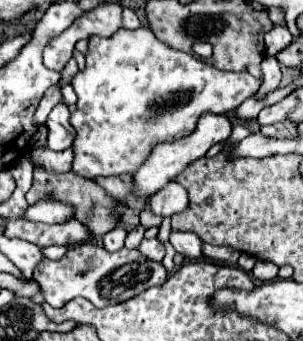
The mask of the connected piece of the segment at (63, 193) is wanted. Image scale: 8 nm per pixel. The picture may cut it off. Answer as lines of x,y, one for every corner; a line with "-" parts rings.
35,167
35,179
33,179
33,187
27,193
27,202
29,205
35,205
41,199
55,199
55,201
71,203
75,207
77,221
85,223
85,227
89,227
89,233
93,237
103,237
107,231
111,231
121,221
119,215
113,215
117,201
111,195
107,195
105,189
99,187
95,181
79,179
79,175
75,175
73,171
69,171
65,175
55,175
41,167

